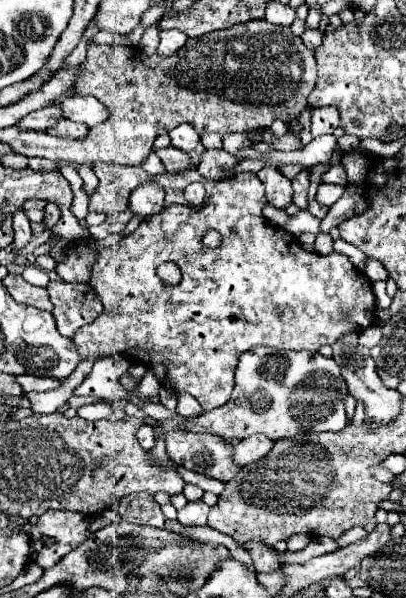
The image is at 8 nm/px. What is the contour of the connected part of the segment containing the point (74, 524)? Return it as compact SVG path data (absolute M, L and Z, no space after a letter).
M48 510L38 518L38 524L30 524L34 528L22 528L30 538L42 538L50 536L56 542L52 546L44 546L38 552L36 564L42 568L52 568L58 560L62 560L70 550L78 548L88 540L88 518L78 514L78 512L68 512L68 510Z

